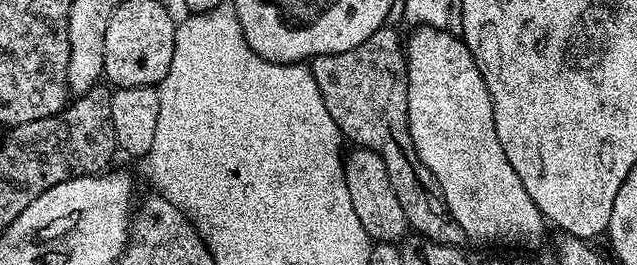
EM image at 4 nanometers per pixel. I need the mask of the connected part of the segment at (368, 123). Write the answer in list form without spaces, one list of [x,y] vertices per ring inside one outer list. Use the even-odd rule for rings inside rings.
[[[383,24],[364,44],[352,48],[348,52],[336,52],[335,54],[321,54],[313,59],[312,69],[314,79],[320,88],[320,96],[332,116],[332,120],[338,125],[339,131],[350,138],[354,138],[353,145],[364,150],[373,150],[375,155],[382,158],[381,169],[392,191],[392,198],[398,201],[402,214],[415,226],[417,233],[423,238],[430,238],[433,242],[457,243],[463,237],[462,229],[454,222],[446,202],[442,199],[442,192],[438,189],[436,176],[424,168],[424,164],[416,156],[416,150],[412,144],[410,129],[406,123],[406,79],[402,73],[404,70],[404,54],[401,50],[402,42],[396,31],[390,24]]]

